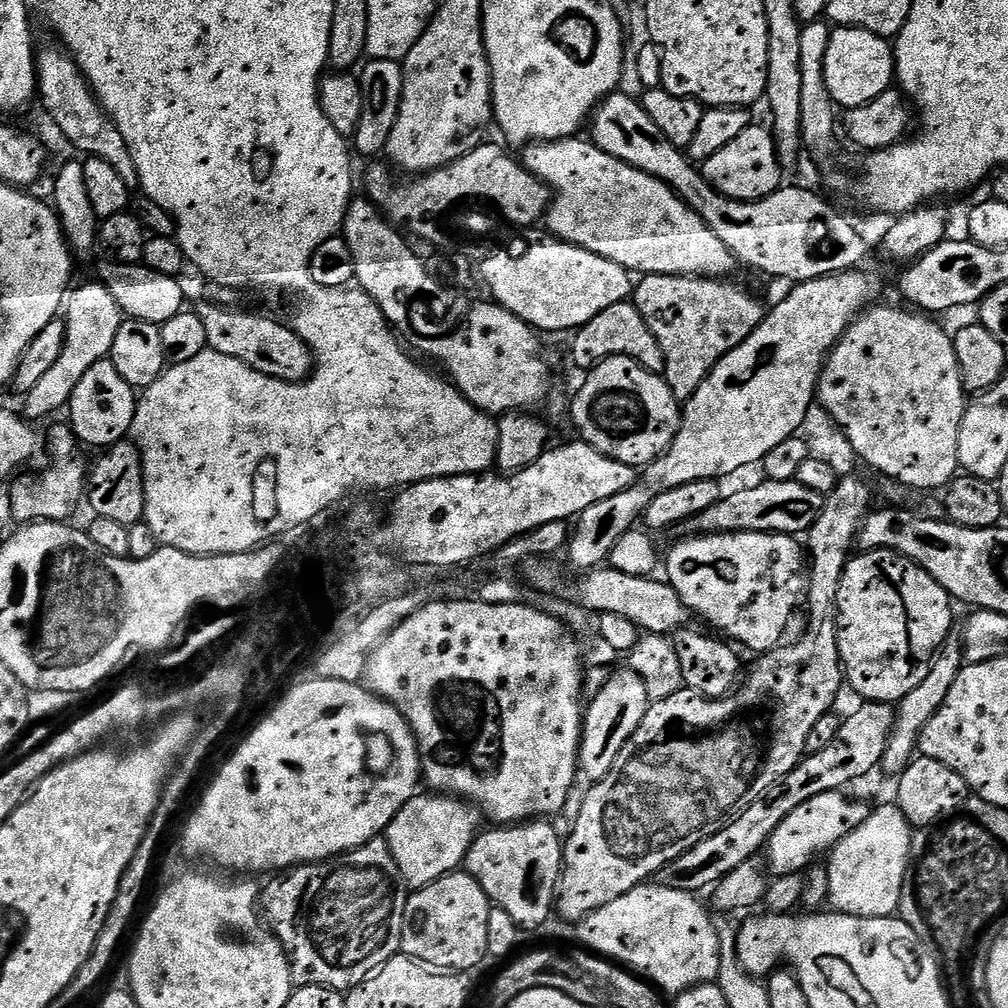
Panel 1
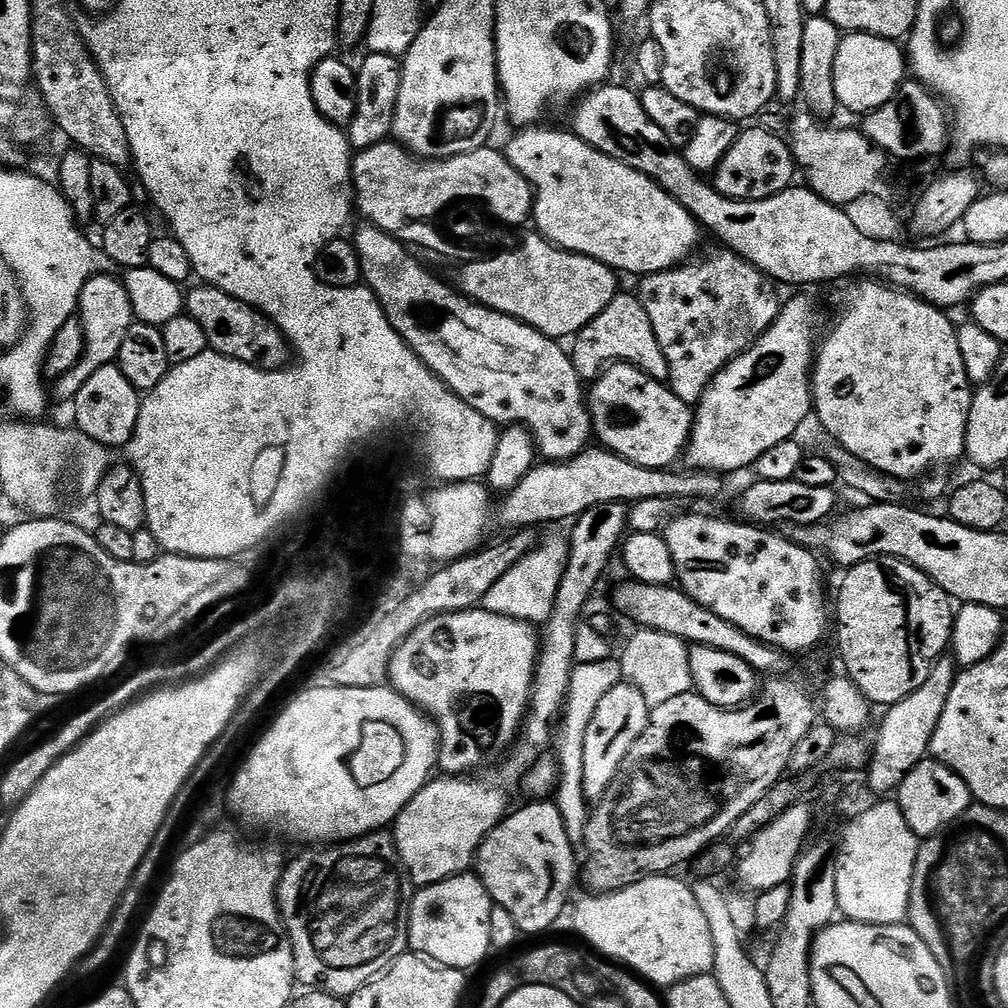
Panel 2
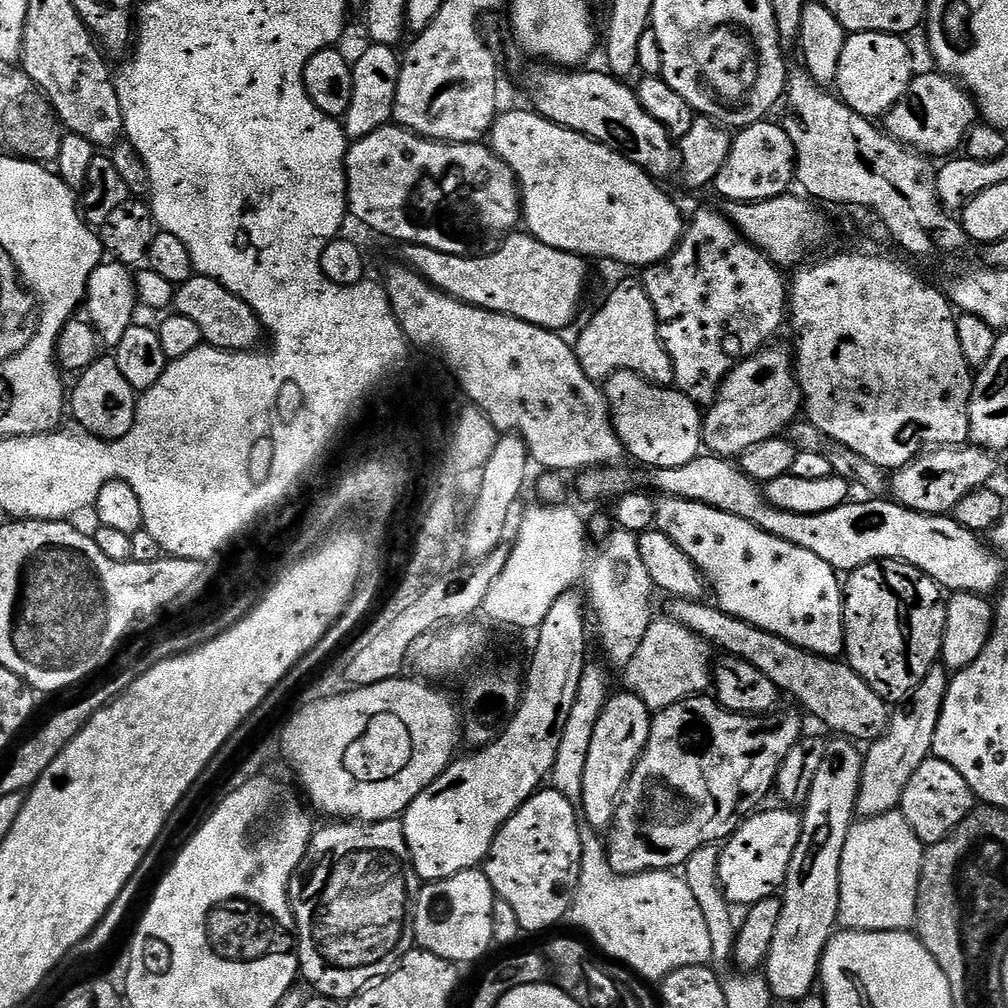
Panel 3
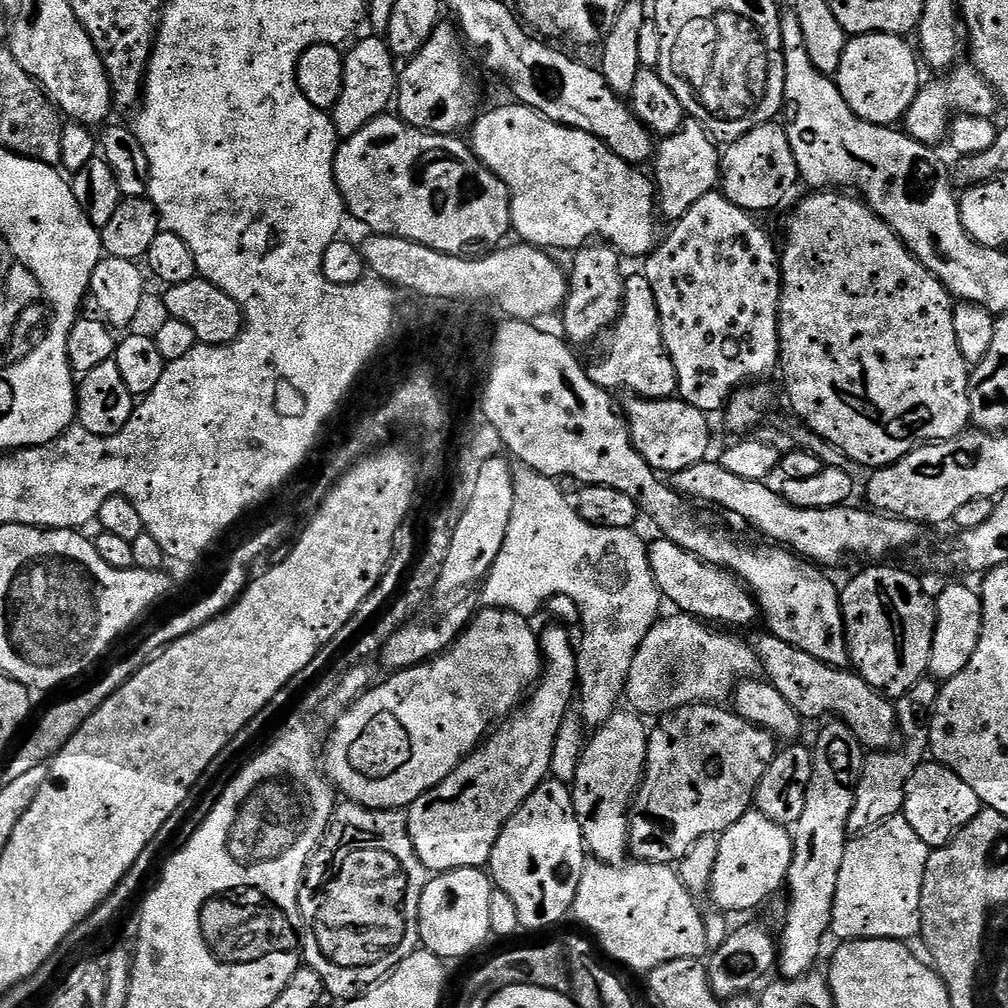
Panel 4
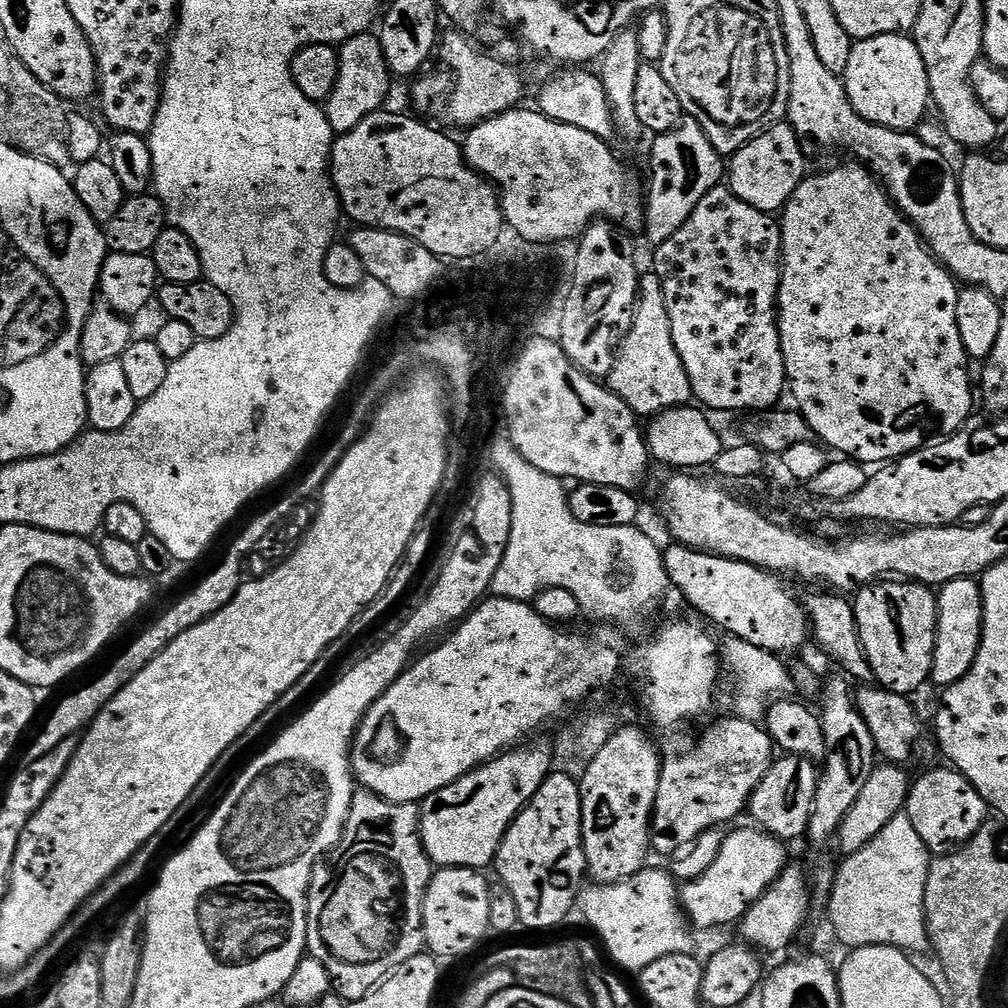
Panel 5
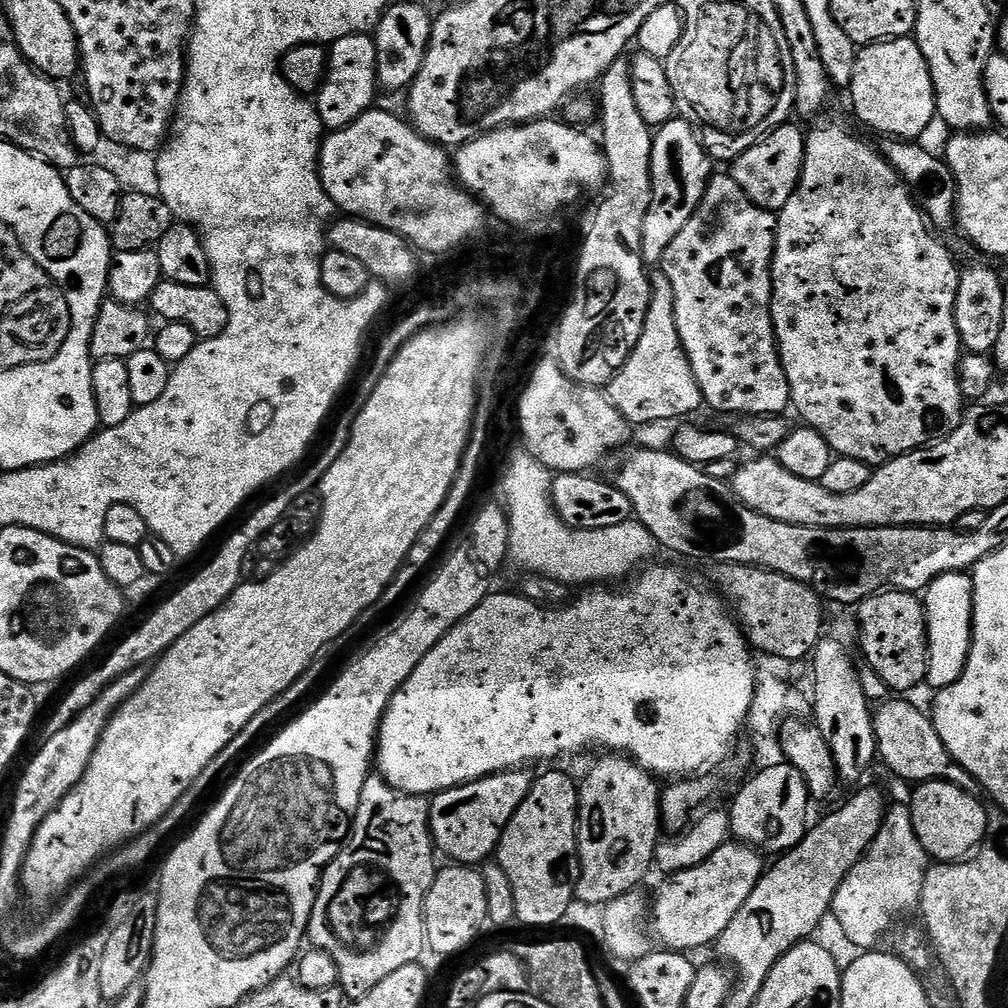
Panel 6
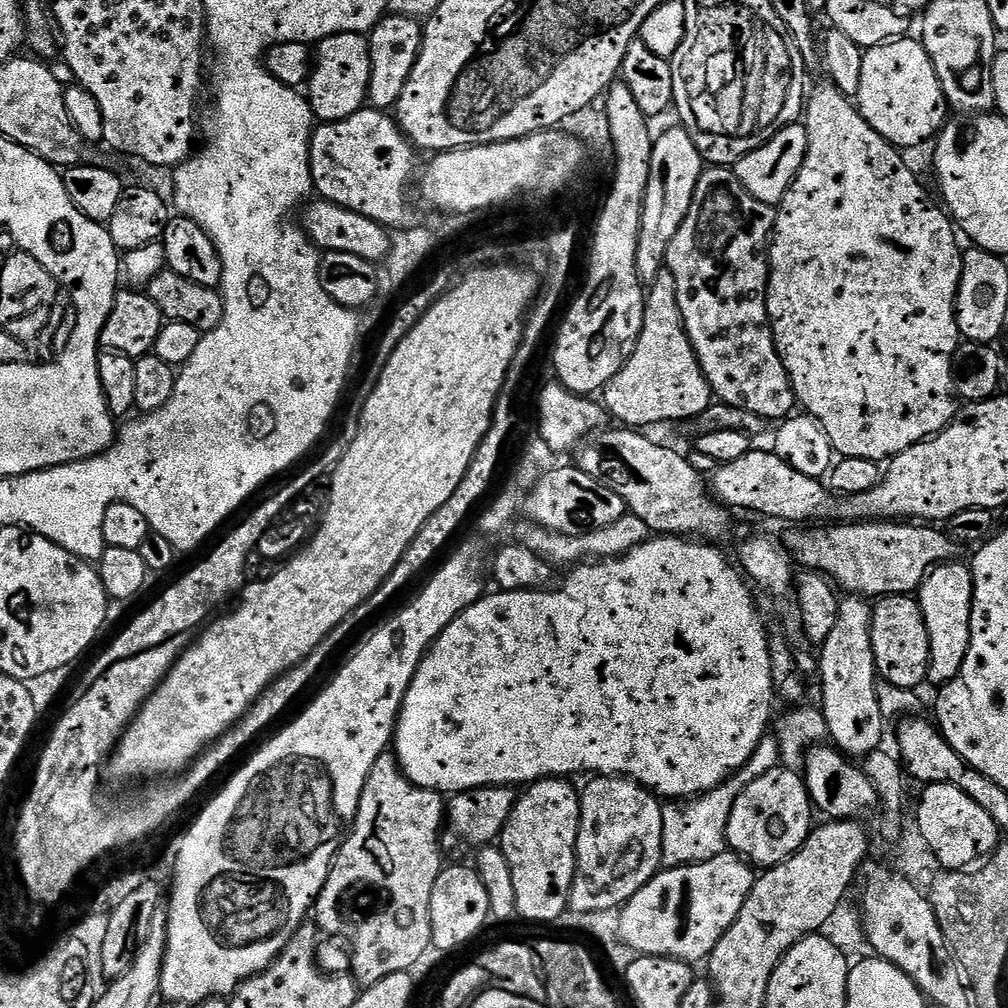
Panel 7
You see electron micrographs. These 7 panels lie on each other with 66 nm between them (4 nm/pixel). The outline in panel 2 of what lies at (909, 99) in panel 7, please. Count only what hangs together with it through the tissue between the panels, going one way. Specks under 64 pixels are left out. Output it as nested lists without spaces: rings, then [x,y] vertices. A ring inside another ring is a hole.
[[[849,32],[843,37],[844,41],[840,45],[835,45],[830,56],[830,86],[836,95],[837,105],[848,112],[860,112],[867,114],[878,106],[886,106],[901,91],[906,77],[906,52],[895,40],[878,38],[874,34],[865,32]]]

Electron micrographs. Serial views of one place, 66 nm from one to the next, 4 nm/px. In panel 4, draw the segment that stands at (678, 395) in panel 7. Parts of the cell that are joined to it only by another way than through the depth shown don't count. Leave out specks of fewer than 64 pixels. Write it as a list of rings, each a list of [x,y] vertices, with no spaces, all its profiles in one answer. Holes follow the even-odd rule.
[[[643,274],[629,275],[624,281],[624,305],[611,329],[612,341],[601,364],[591,365],[588,376],[600,388],[619,393],[619,388],[632,392],[633,397],[646,400],[671,400],[677,395],[678,374],[670,354],[662,342],[662,326],[658,318],[658,302],[654,302],[654,290]]]

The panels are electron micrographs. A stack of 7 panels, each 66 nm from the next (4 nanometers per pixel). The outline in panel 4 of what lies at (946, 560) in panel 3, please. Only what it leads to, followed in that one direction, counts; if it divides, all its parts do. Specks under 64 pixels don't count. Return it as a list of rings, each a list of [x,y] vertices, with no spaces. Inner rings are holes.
[[[719,462],[695,464],[681,472],[673,472],[670,484],[685,498],[693,496],[696,500],[705,500],[708,504],[717,504],[718,507],[733,512],[738,519],[757,528],[768,539],[765,541],[783,546],[805,561],[815,562],[820,566],[840,564],[847,556],[884,556],[887,552],[908,548],[919,538],[921,532],[912,520],[886,516],[867,507],[841,506],[822,510],[799,508],[777,489],[775,492],[771,483],[732,474]]]

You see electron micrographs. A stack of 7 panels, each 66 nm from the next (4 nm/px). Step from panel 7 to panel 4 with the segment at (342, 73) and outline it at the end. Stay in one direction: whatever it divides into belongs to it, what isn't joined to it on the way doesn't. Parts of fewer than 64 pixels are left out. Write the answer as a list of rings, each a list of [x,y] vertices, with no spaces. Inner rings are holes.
[[[376,34],[369,35],[365,40],[357,39],[351,45],[353,48],[347,49],[344,57],[342,98],[338,100],[330,113],[332,125],[336,128],[337,137],[340,138],[358,134],[362,126],[366,126],[374,118],[385,115],[393,107],[396,99],[398,91],[397,57],[393,56],[389,50],[387,39]]]

